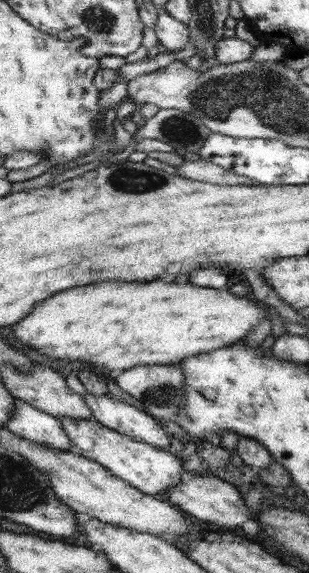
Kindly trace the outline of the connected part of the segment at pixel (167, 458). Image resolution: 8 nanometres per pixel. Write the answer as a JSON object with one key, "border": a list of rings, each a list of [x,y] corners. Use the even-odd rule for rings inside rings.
{"border":[[[62,417],[60,422],[71,443],[81,450],[83,457],[99,463],[113,475],[130,483],[145,495],[165,498],[166,491],[170,487],[175,487],[182,482],[185,469],[174,450],[163,450],[142,441],[135,441],[128,435],[121,435],[101,425],[93,417],[91,419]]]}

